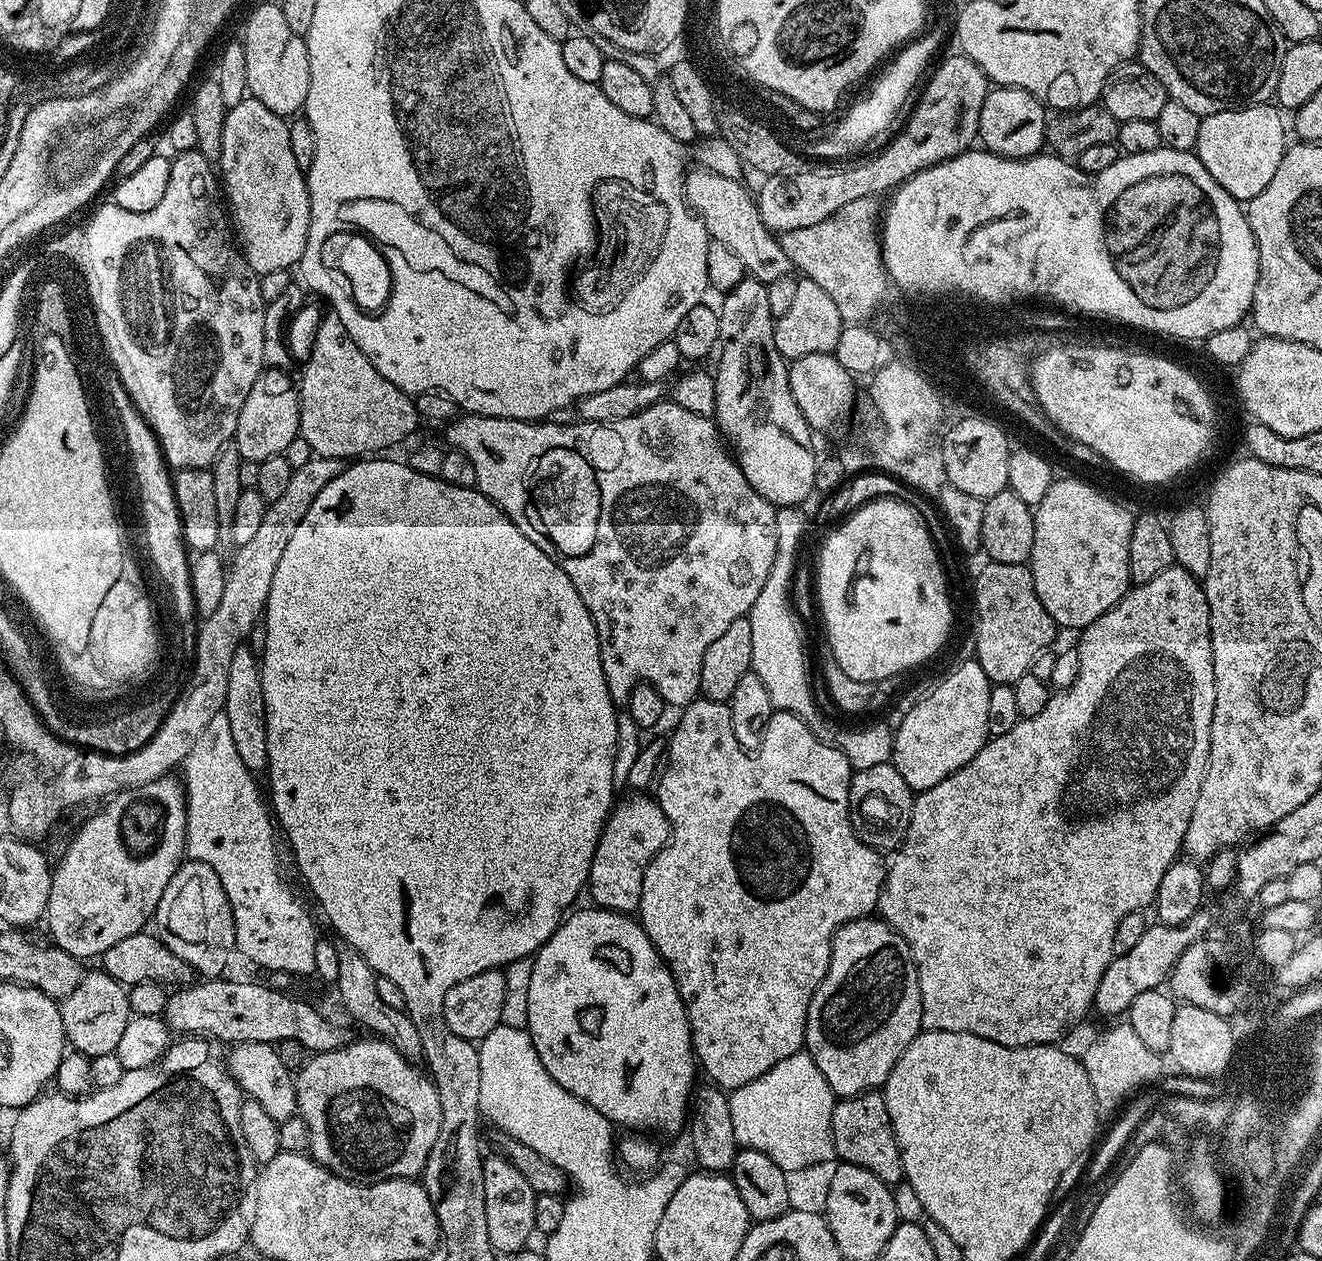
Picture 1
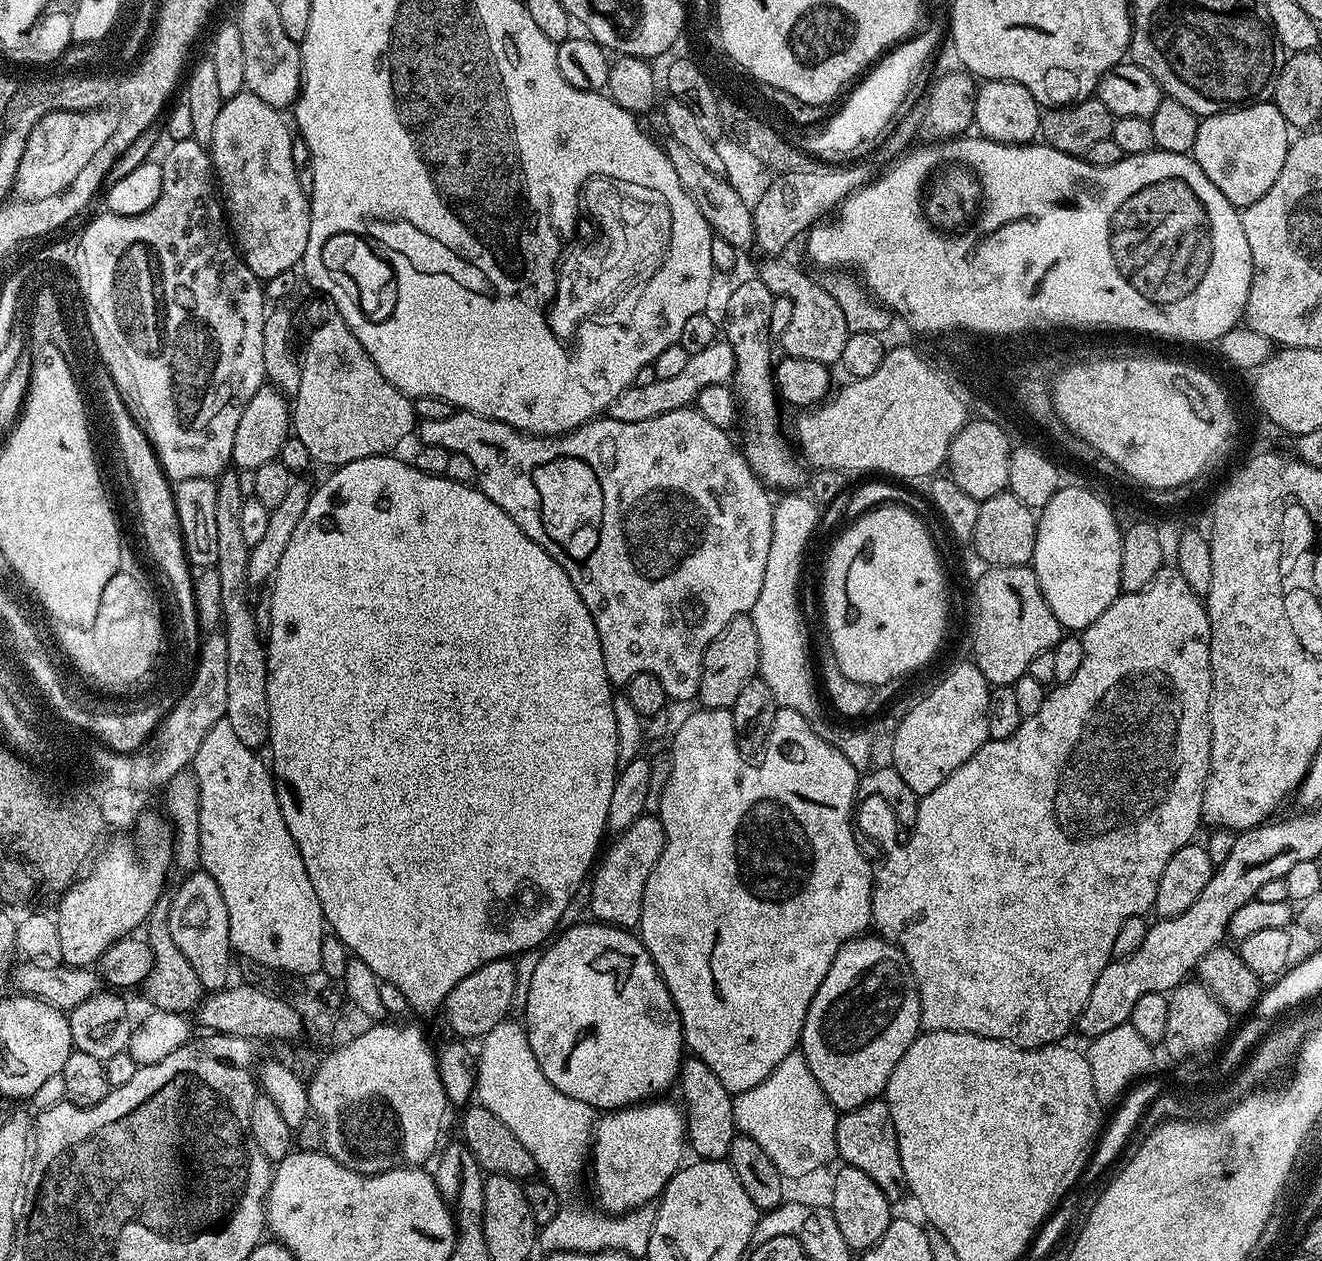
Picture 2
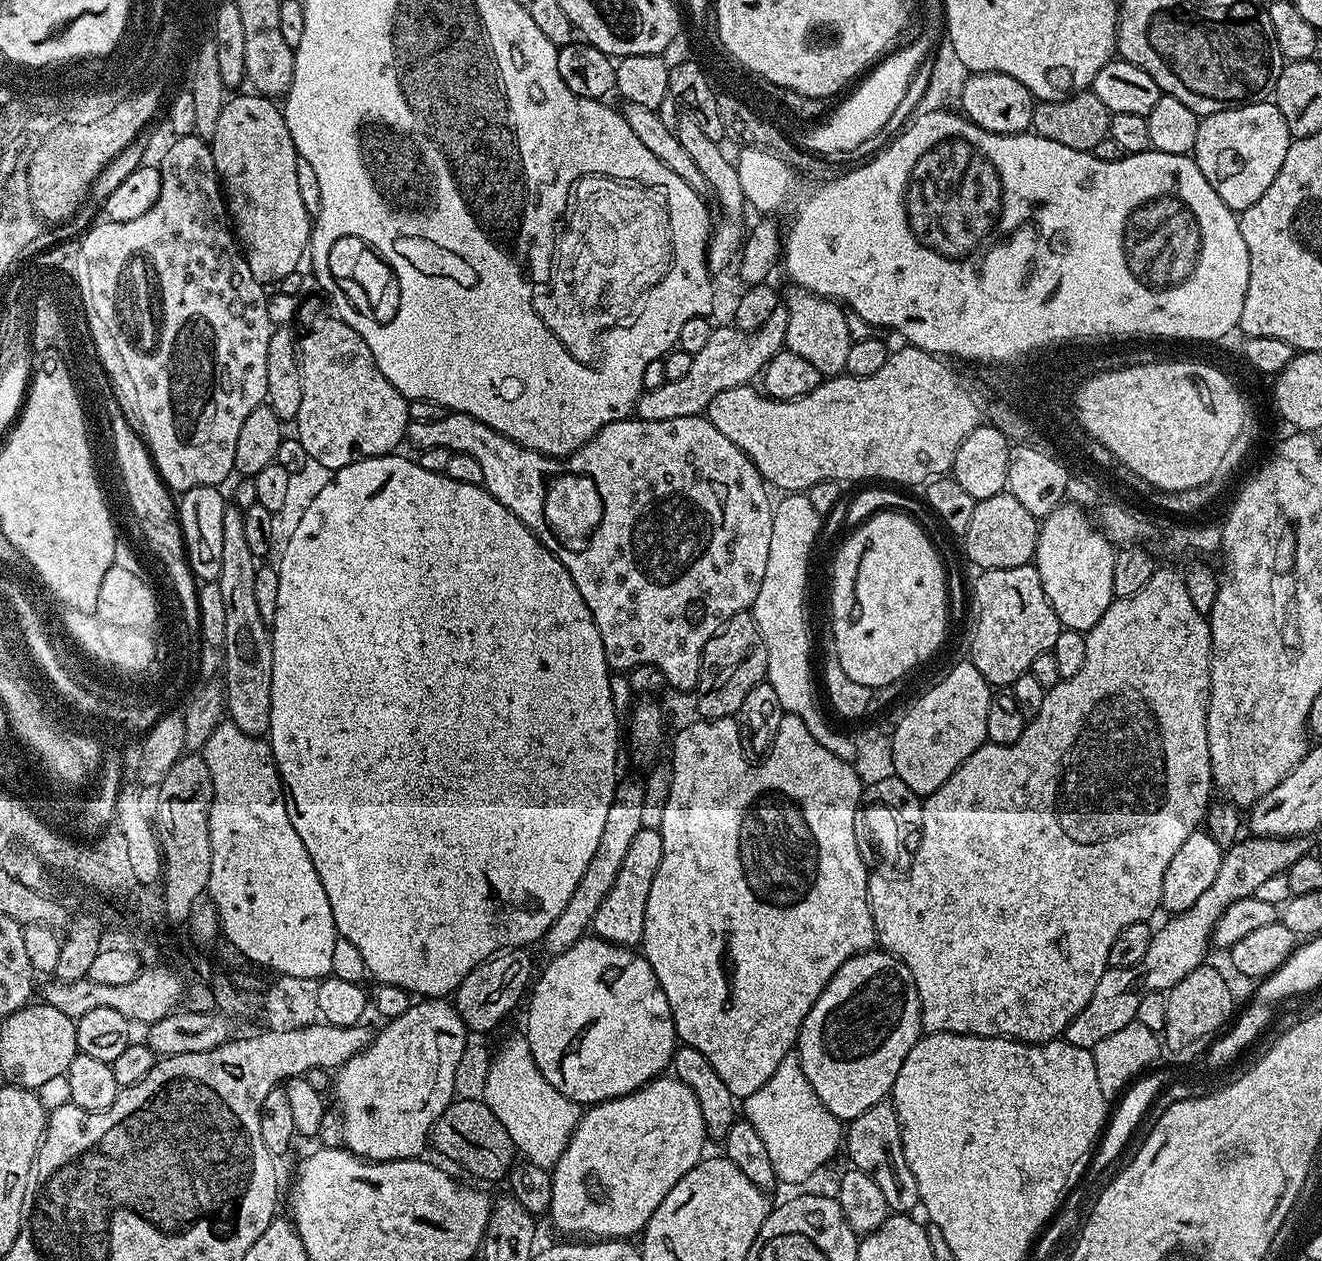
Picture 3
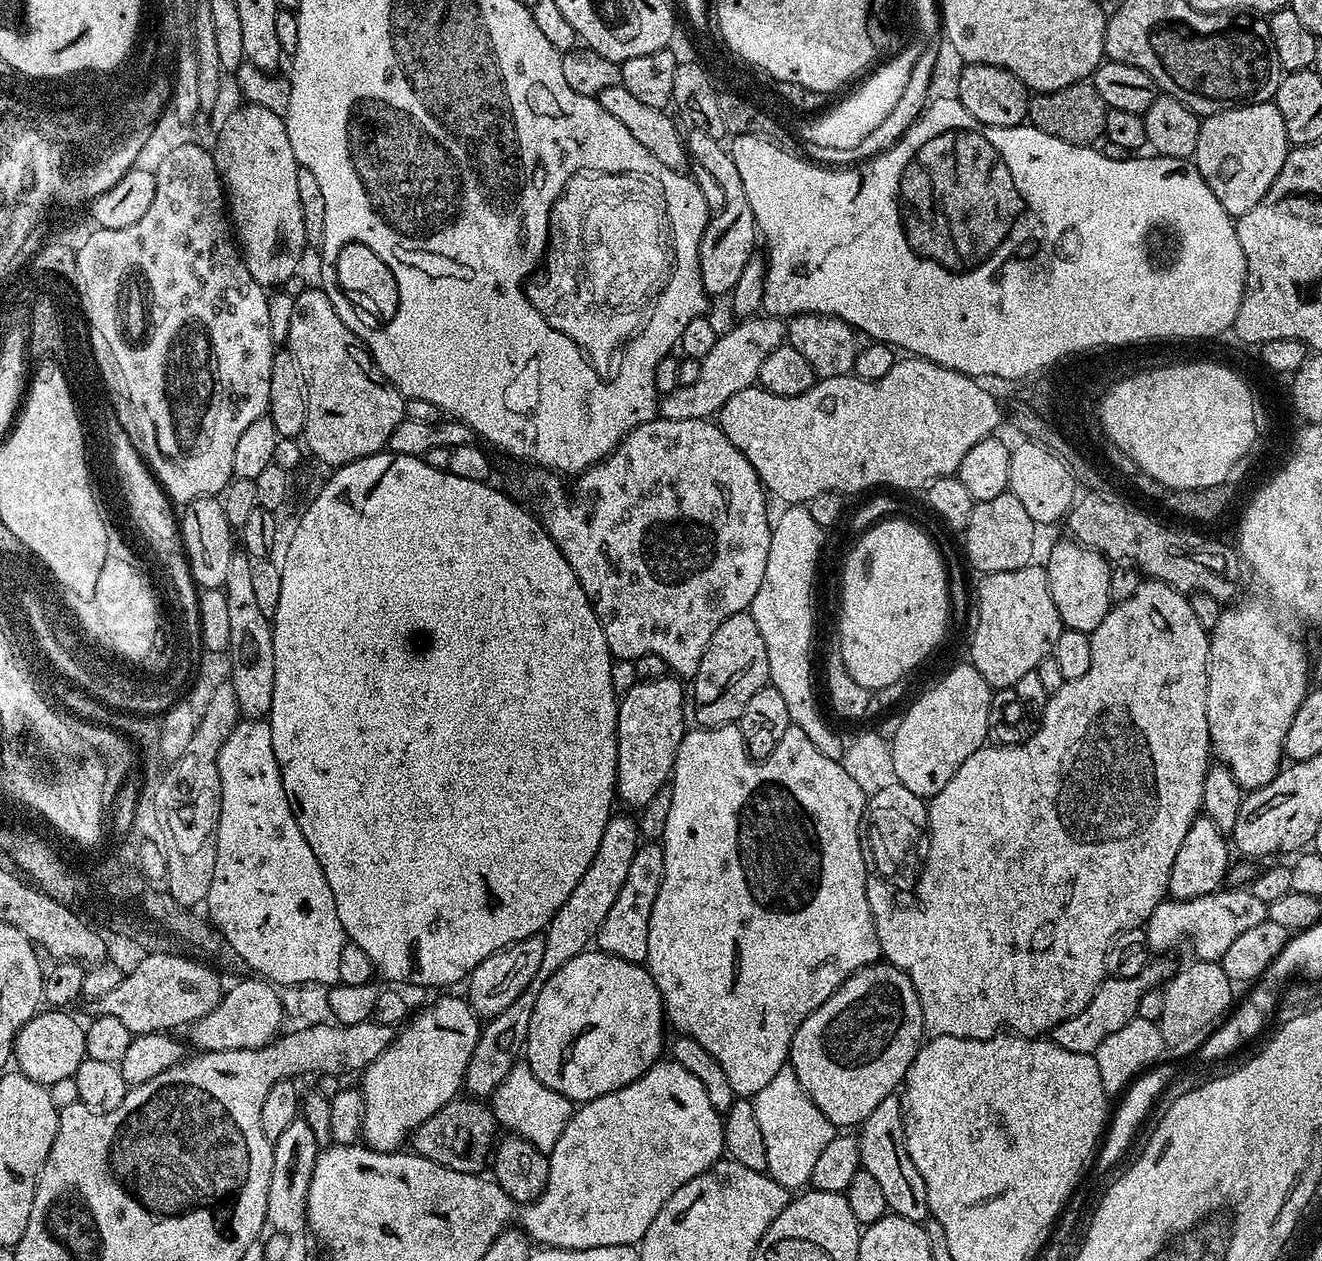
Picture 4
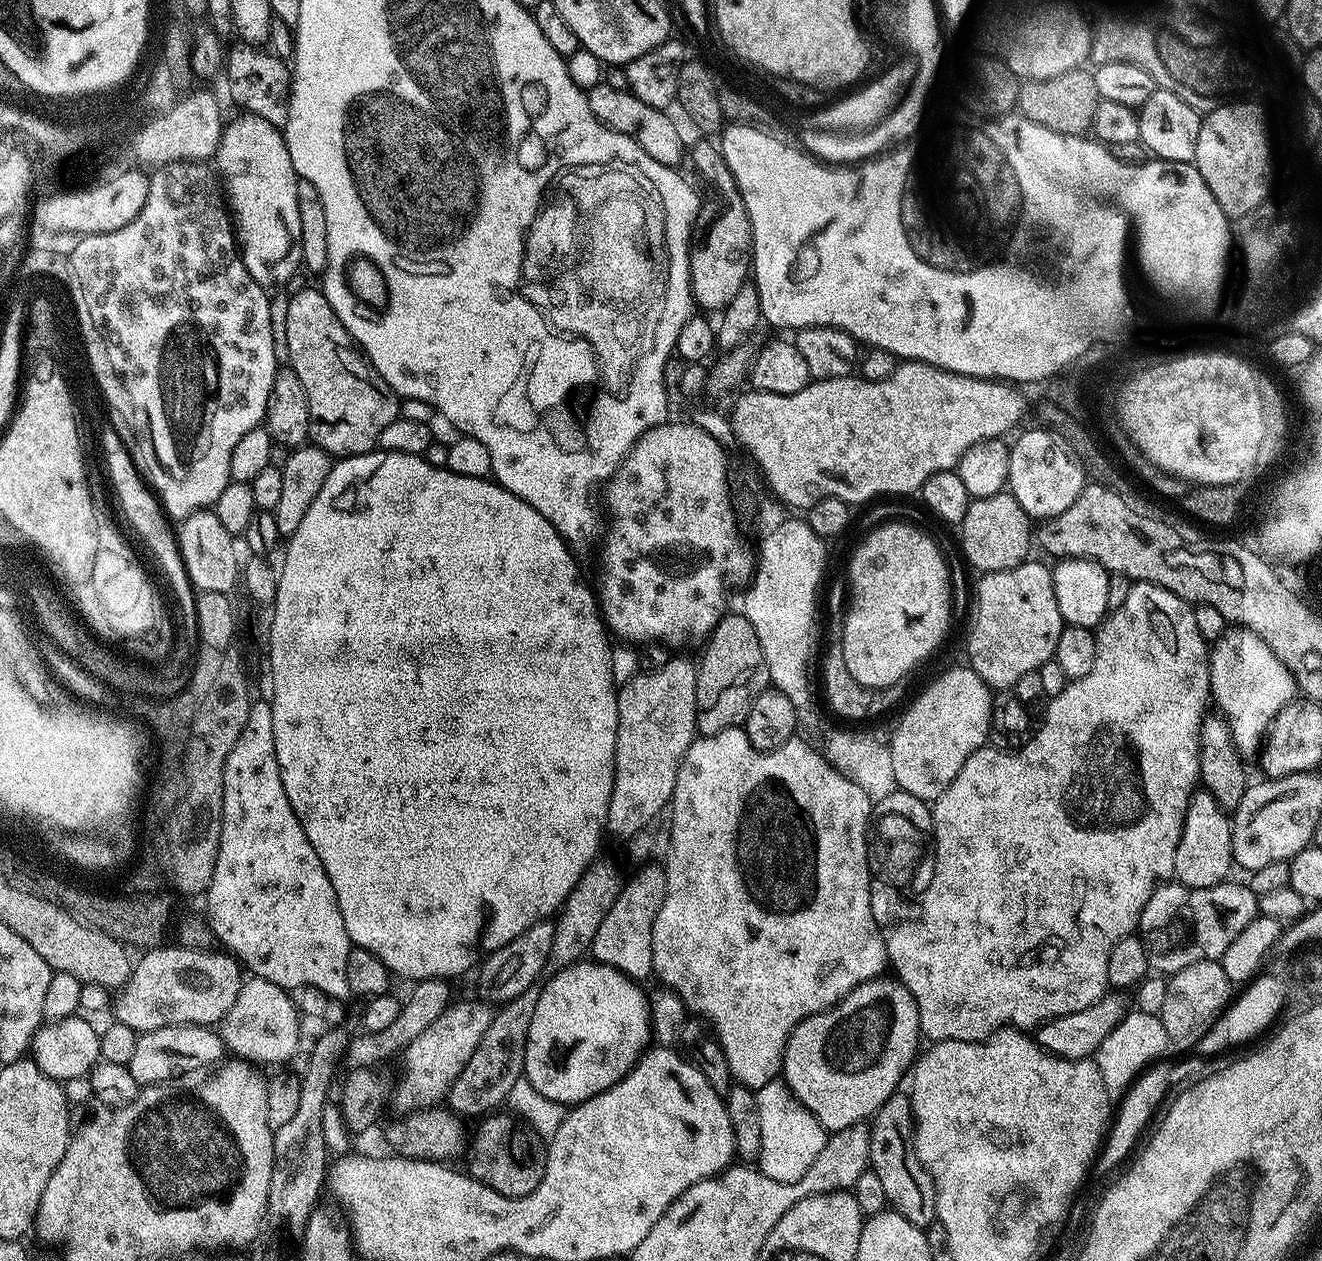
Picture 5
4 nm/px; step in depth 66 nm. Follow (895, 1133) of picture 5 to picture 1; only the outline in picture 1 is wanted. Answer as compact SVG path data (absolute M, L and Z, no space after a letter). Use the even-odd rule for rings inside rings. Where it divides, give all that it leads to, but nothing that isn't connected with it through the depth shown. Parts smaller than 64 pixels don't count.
M879 1091L837 1099L832 1115L832 1137L837 1157L843 1163L862 1166L862 1170L870 1170L870 1174L889 1186L896 1186L904 1180L898 1142L892 1129L890 1114L886 1110L886 1102Z

